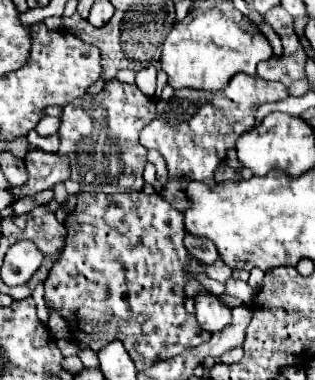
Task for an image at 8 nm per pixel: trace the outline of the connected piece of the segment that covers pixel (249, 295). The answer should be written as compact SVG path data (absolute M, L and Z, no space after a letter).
M229 278L229 280L227 280L227 290L225 290L225 294L241 298L245 304L249 304L249 302L255 298L255 290L253 290L247 282L241 282L241 280L235 280L235 278Z

